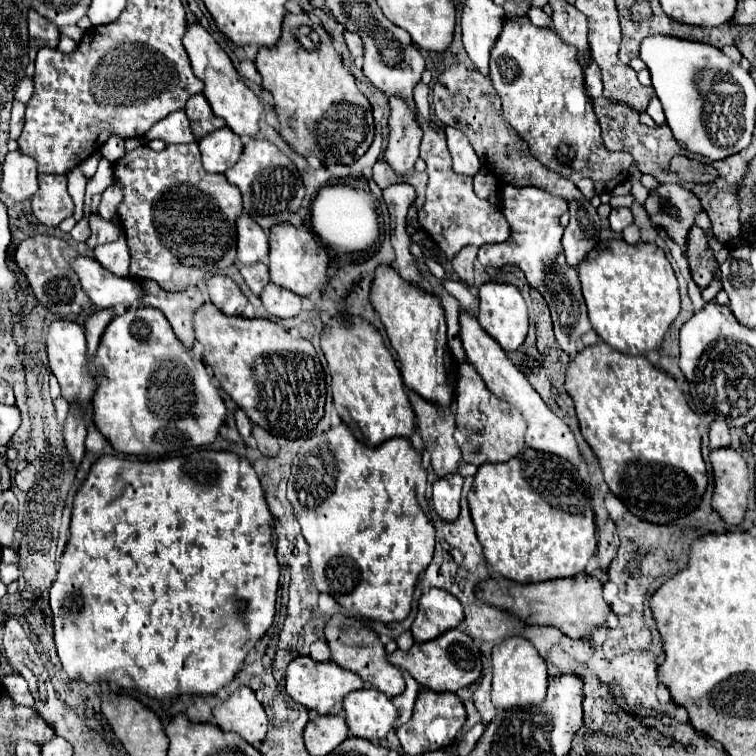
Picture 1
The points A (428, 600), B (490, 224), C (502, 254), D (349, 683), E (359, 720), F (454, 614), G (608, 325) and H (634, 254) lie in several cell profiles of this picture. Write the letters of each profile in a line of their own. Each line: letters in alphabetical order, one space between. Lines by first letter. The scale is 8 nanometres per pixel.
A F
B
C
D
E
G H

